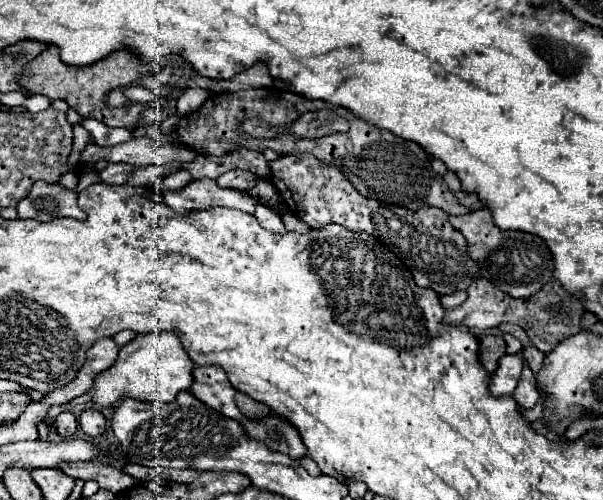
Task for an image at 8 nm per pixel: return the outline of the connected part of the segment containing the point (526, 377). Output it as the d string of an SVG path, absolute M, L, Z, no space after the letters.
M524 366L524 370L522 370L518 388L514 390L514 398L518 400L518 404L520 404L522 408L532 408L532 406L538 402L538 398L540 398L538 388L536 388L536 378L534 378L534 374L530 372L528 366Z

